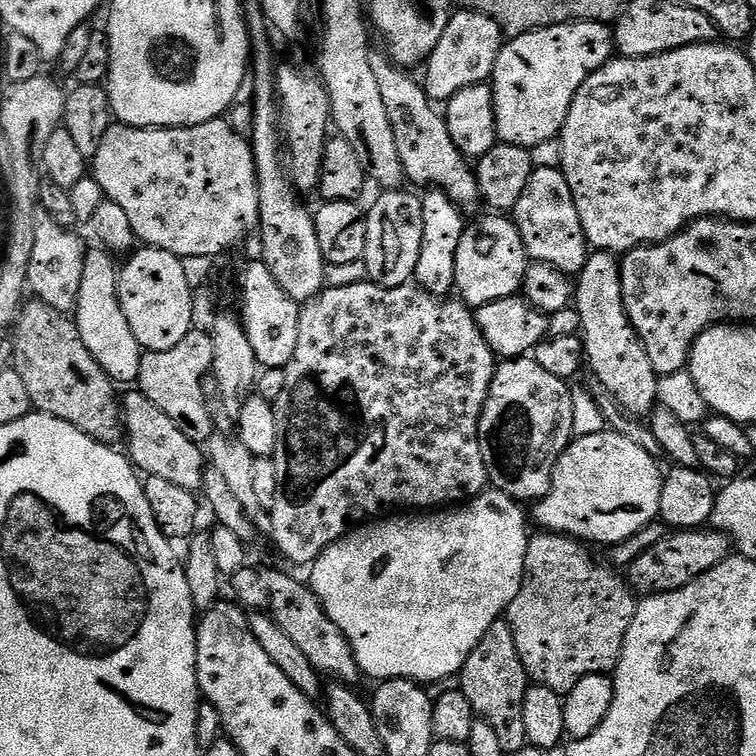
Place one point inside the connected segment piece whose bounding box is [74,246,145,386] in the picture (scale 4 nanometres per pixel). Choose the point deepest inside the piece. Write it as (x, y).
(98, 314)

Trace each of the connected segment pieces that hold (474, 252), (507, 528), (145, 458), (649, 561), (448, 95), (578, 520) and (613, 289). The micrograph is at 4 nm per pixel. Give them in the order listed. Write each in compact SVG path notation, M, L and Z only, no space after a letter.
M488 214L484 224L492 232L468 226L462 234L462 242L458 242L455 291L473 310L517 295L524 287L524 275L530 263L522 234L507 215Z
M486 490L481 496L447 510L428 510L423 514L392 514L387 518L376 518L353 527L341 540L335 540L318 559L310 565L312 580L310 587L314 595L322 602L326 614L338 626L338 630L350 642L354 650L354 658L358 662L361 673L365 677L373 676L373 681L414 680L421 686L447 681L447 676L455 677L460 667L470 658L474 646L482 642L482 638L494 626L494 622L507 613L514 602L524 577L526 550L530 539L530 531L524 525L524 512L519 503L507 496L505 492Z
M138 390L129 392L132 393L128 397L123 397L122 411L126 445L128 444L126 452L133 465L145 477L162 478L174 482L174 486L196 492L201 487L202 473L206 467L205 449L186 438L177 424L169 416L162 414L162 410L158 410L158 406L150 402L150 398L146 398Z
M676 530L665 534L657 544L650 546L626 569L628 585L641 597L657 596L678 590L694 582L702 574L714 570L723 560L733 555L732 541L725 532L715 530Z
M465 8L455 11L424 68L426 74L422 76L422 83L429 100L447 102L466 87L487 83L505 42L501 28L488 15Z
M615 430L575 437L554 466L550 490L543 500L535 501L539 527L545 532L558 532L561 536L571 536L573 540L587 542L589 545L621 544L623 540L638 534L638 530L642 530L659 517L664 482L662 468L660 472L656 463L657 457L642 450L638 442L630 442L628 436Z
M593 251L588 257L586 266L578 273L576 299L574 306L580 315L580 332L584 341L587 371L596 375L599 387L610 393L619 402L625 413L632 418L644 418L657 407L659 398L659 382L654 366L650 366L650 354L646 354L646 346L638 338L630 318L626 314L626 306L622 298L621 261L615 252Z

